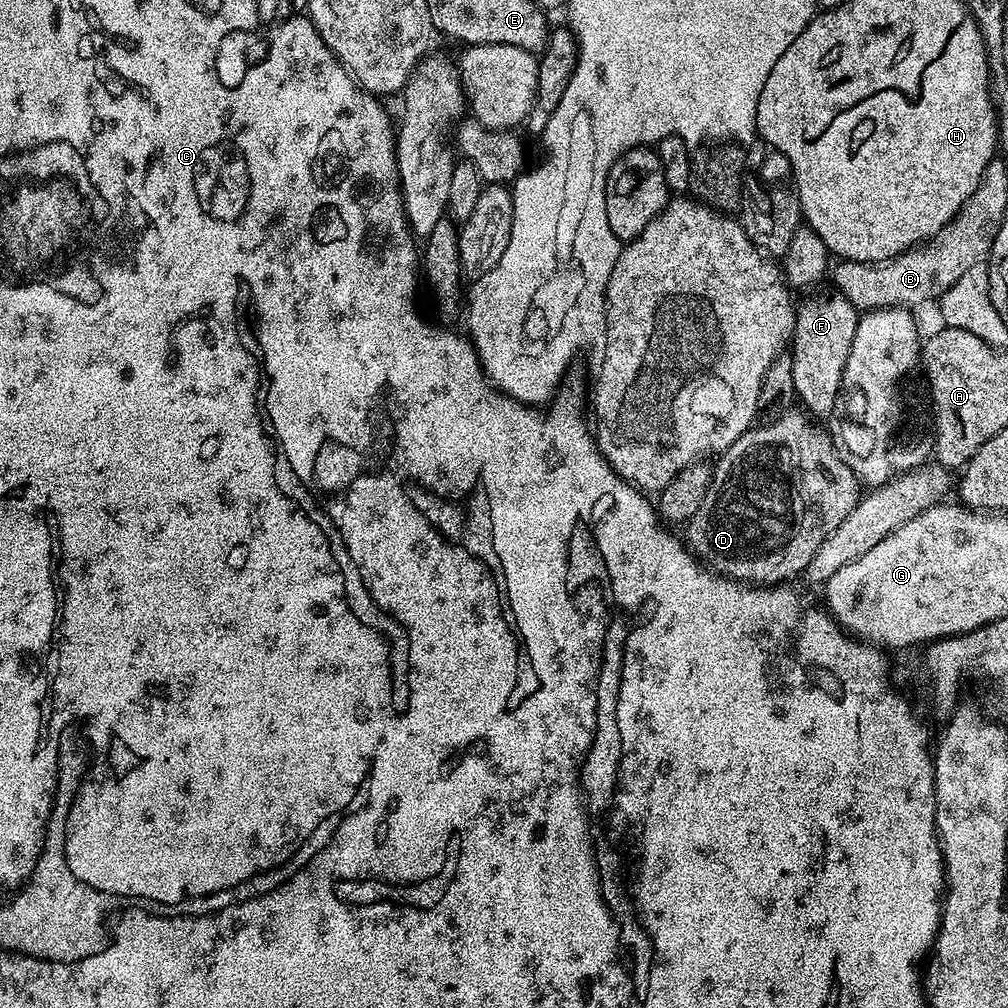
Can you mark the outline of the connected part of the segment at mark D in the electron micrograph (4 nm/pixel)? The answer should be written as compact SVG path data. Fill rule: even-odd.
M781 411L779 413L781 416L777 420L772 420L769 424L762 425L761 428L759 426L749 428L722 453L719 459L715 461L712 469L710 490L706 490L706 498L702 498L702 506L698 506L698 514L694 514L686 525L686 531L688 531L688 536L686 535L687 547L712 571L727 576L730 580L739 580L741 584L775 586L791 581L791 576L796 576L799 572L801 575L807 569L810 558L814 558L818 546L822 546L822 542L826 542L826 538L830 538L830 534L834 534L834 529L840 525L842 518L846 518L846 514L850 514L850 510L854 510L854 506L859 502L862 495L860 479L855 476L854 471L849 466L846 466L845 462L842 462L839 454L835 452L831 435L825 430L823 432L816 425L819 423L807 411L792 411Z

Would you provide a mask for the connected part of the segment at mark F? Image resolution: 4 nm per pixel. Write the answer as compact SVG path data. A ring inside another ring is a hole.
M835 290L829 296L816 296L802 303L796 309L796 325L790 341L790 355L793 362L793 390L799 403L804 404L813 417L831 417L835 413L835 402L840 396L840 383L843 380L843 368L846 366L846 354L850 354L850 342L854 342L854 330L858 326L861 313L845 296Z

